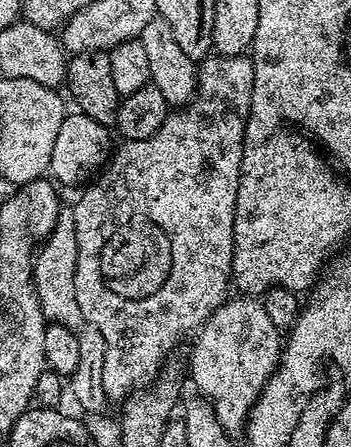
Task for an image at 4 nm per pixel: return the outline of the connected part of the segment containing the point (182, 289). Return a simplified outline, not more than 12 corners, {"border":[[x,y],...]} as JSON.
{"border":[[211,54],[74,204],[104,394],[232,288],[249,55]]}

